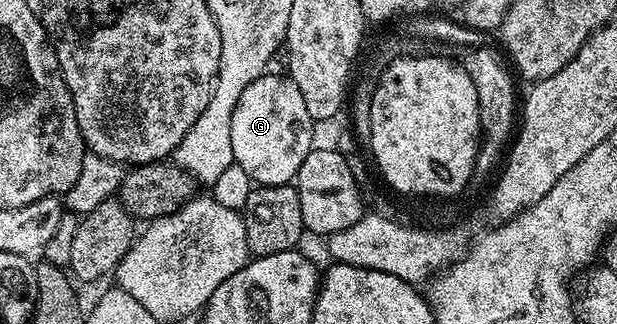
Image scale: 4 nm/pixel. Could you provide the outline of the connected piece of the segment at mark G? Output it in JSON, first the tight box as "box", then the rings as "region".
{"box":[232,73,316,187],"region":[[[264,73],[245,93],[241,93],[241,101],[237,101],[237,109],[233,109],[232,143],[234,163],[241,165],[248,173],[252,184],[260,187],[286,187],[299,174],[301,161],[313,149],[316,142],[313,121],[309,117],[309,109],[305,109],[305,101],[301,97],[301,89],[286,74],[271,75]]]}

